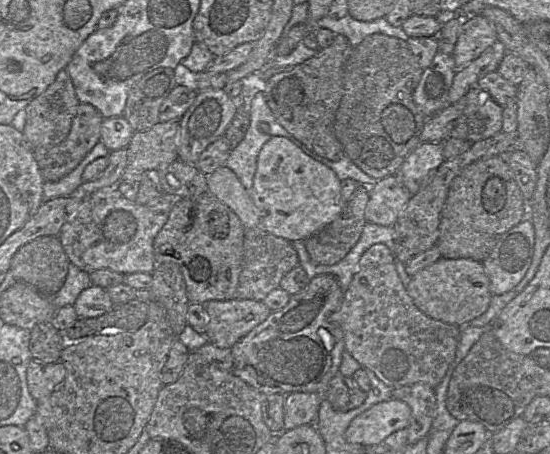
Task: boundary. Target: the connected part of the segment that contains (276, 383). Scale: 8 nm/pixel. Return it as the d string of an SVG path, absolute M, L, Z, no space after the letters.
M319 274L297 294L290 295L286 306L271 312L231 348L232 372L265 395L293 392L318 393L323 396L331 379L339 372L345 351L338 311L344 292L332 274Z

